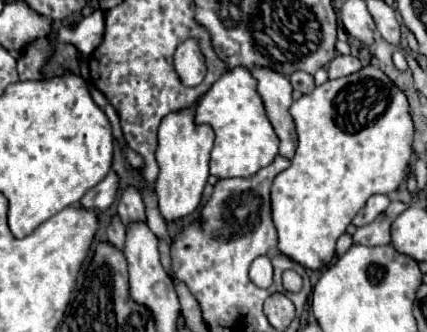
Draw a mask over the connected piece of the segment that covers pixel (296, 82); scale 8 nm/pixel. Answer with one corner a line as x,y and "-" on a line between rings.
295,71
289,75
289,81
293,85
293,89
301,91
301,93
311,93
311,89
315,89
315,83
313,83
313,75
309,73
303,73
303,71

